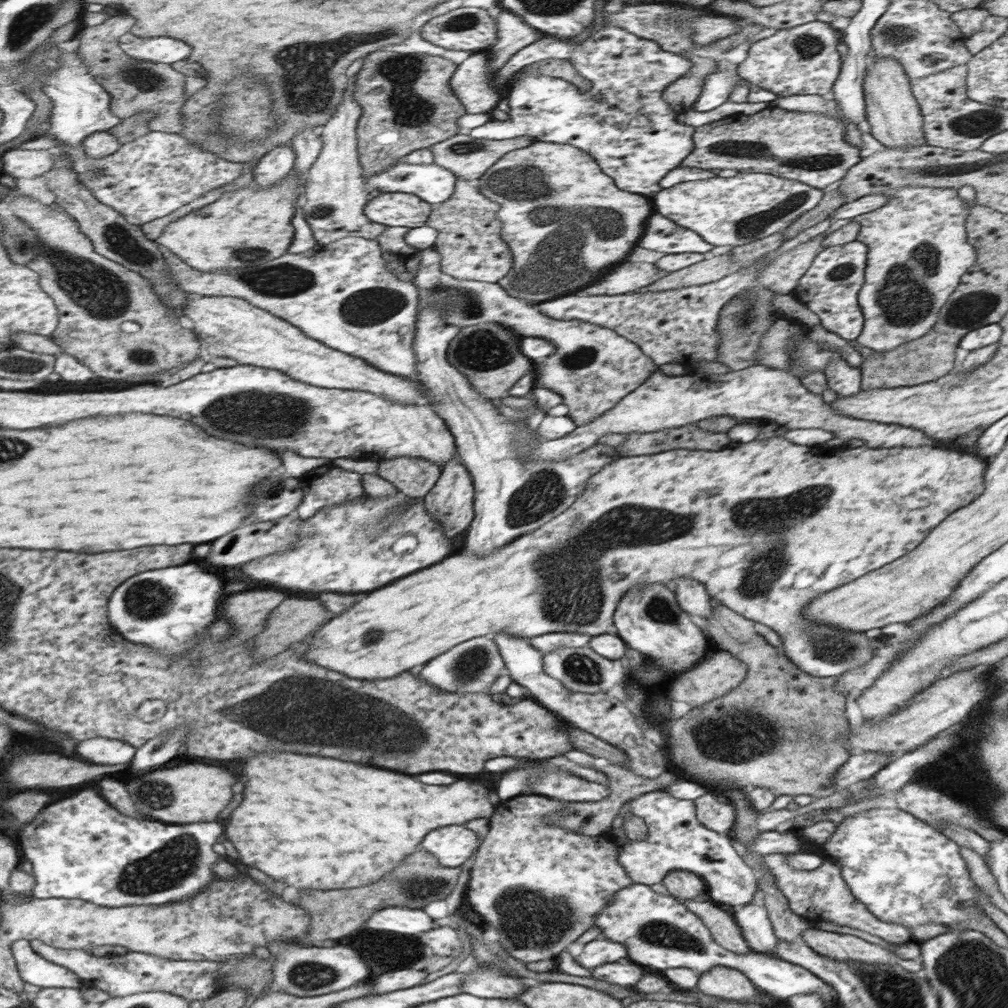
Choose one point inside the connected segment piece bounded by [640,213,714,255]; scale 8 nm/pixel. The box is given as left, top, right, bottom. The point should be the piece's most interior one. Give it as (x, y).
(663, 235)

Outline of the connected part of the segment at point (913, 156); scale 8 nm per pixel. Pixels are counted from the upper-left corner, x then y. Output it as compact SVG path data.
M928 144L924 146L902 146L902 148L886 147L885 150L878 151L866 158L862 158L857 165L854 165L852 169L849 169L849 172L846 173L846 178L842 178L841 181L836 181L832 185L829 185L827 190L840 189L842 193L845 193L848 184L858 182L858 176L870 178L870 176L876 176L878 170L882 172L884 168L918 168L918 170L930 170L930 168L948 168L948 166L964 166L964 164L986 166L992 164L994 158L996 158L994 154L982 151L981 149L964 152L962 150L950 150L948 148L940 148Z

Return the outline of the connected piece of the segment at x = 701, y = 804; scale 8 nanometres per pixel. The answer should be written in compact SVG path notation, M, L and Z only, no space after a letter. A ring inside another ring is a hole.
M712 793L693 800L698 823L720 834L731 834L735 827L737 814L731 804L721 804Z

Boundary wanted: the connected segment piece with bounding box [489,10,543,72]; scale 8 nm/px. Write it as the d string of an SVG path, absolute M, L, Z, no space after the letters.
M508 10L498 17L498 40L490 50L490 70L497 72L508 62L508 59L522 48L536 42L543 34L538 29L524 22L522 17Z

